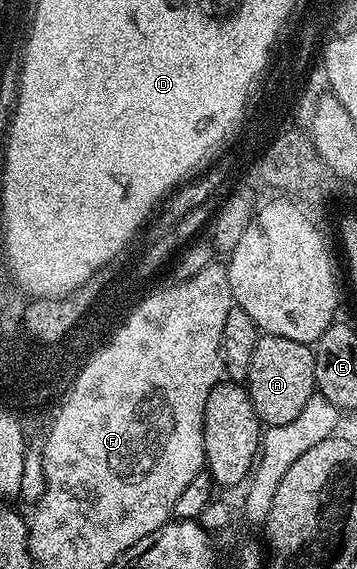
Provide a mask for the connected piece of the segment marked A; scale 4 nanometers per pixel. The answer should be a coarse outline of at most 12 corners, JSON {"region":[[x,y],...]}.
{"region":[[259,335],[244,381],[258,419],[284,426],[316,395],[314,349]]}

